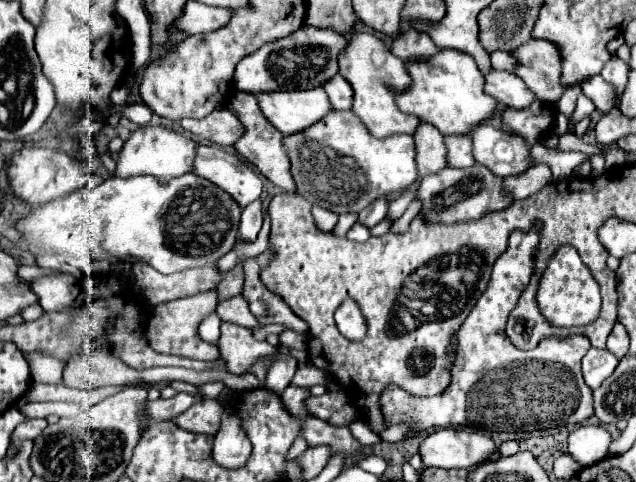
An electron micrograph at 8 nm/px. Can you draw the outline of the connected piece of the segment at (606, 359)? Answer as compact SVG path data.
M590 348L588 354L582 360L582 372L584 372L584 380L586 384L594 390L598 388L618 366L618 358L608 352L608 350L596 350Z

